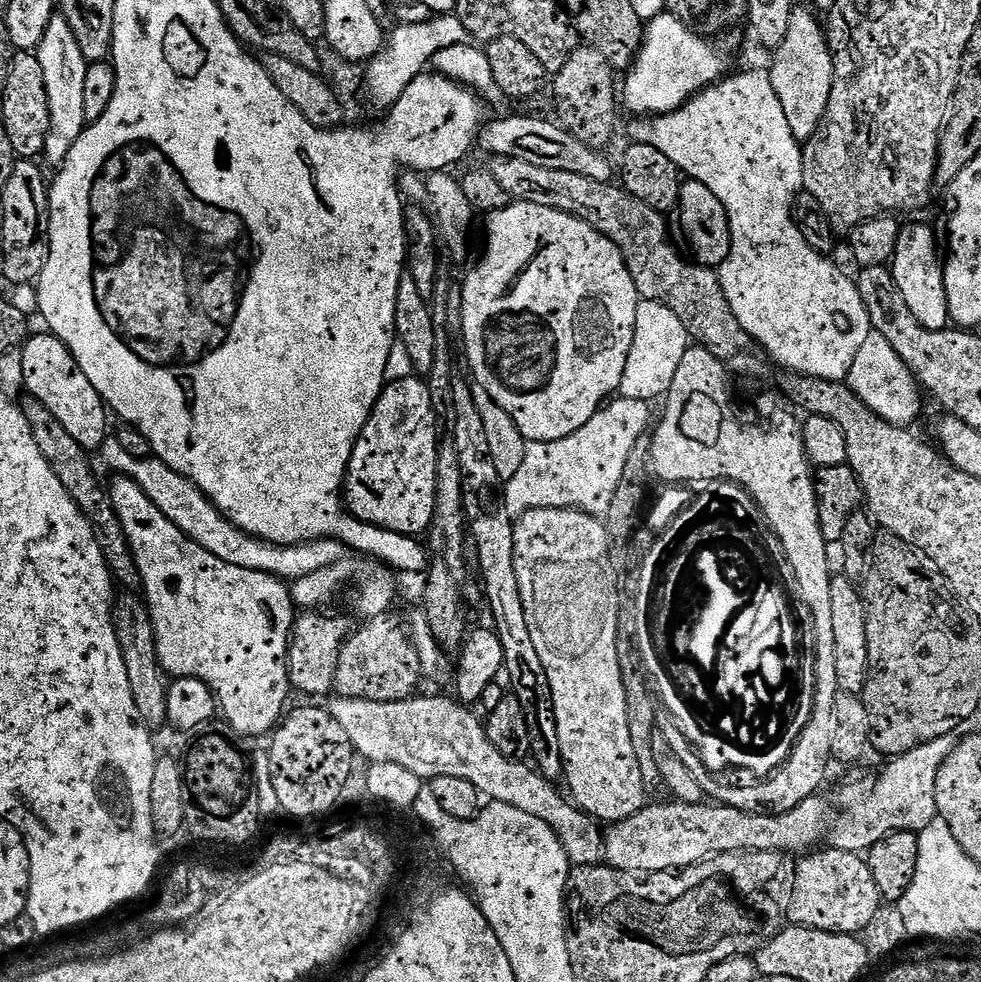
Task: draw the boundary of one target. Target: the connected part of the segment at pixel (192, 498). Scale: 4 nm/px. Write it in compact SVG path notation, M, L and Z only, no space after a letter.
M114 438L104 441L104 447L99 449L98 456L101 462L112 471L112 474L129 476L134 482L138 482L138 486L146 490L150 502L154 502L154 506L158 506L162 514L166 514L166 518L170 518L170 522L174 522L178 530L182 530L182 534L198 542L198 546L210 550L214 558L222 558L222 562L230 562L230 566L242 566L246 570L269 572L271 576L279 576L291 582L300 576L314 574L323 568L339 565L344 552L346 553L345 545L335 538L285 546L270 544L267 540L259 540L256 536L248 536L242 529L235 528L209 502L206 494L202 494L197 484L190 482L182 474L170 470L170 466L166 466L158 459L139 460L126 454L126 450L122 450L122 446Z

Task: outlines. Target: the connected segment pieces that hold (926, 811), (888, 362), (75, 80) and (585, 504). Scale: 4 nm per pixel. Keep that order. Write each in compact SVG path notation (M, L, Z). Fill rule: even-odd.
M955 735L943 736L942 738L934 738L934 742L926 742L922 746L918 746L914 750L910 750L901 756L891 757L887 761L888 764L880 772L880 777L873 784L860 784L857 788L844 788L840 792L840 801L835 804L832 800L827 800L824 794L817 794L806 798L806 802L802 802L798 806L794 806L794 810L790 810L786 814L778 814L777 816L763 816L762 814L750 814L742 810L734 810L733 808L725 808L717 806L712 802L703 804L681 804L679 802L667 802L668 804L652 804L649 803L641 812L634 814L625 820L617 820L611 825L612 828L603 833L604 838L604 860L607 867L616 868L619 872L630 872L633 874L651 874L654 872L679 872L682 868L689 868L695 864L702 864L705 860L712 859L713 856L721 856L727 852L779 852L781 854L789 854L788 852L807 853L809 850L824 848L837 848L838 850L846 850L847 852L867 853L868 849L873 848L878 842L882 842L882 838L886 838L892 832L915 832L919 834L923 828L930 826L930 822L934 822L938 817L936 815L936 783L938 782L938 772L949 755L956 748L958 743Z
M872 332L862 342L858 355L854 358L854 366L850 366L850 374L846 381L849 388L878 418L890 422L895 428L908 428L920 416L920 396L922 389L912 377L912 371L898 358L894 346L882 338L882 334Z
M62 14L56 15L50 22L35 54L42 66L42 74L46 78L46 98L50 106L50 130L46 134L46 146L42 156L43 159L48 159L53 166L59 166L63 164L66 154L70 154L74 142L78 142L78 138L86 127L86 114L82 110L82 105L85 96L86 70L90 62L82 54L81 48L78 47L78 38L74 38L74 30L70 28L70 22L66 22L66 18Z
M612 398L574 434L561 440L529 443L518 474L504 485L506 510L514 518L539 508L577 508L591 516L607 516L614 490L622 482L622 470L626 470L626 458L653 423L648 408L647 400Z

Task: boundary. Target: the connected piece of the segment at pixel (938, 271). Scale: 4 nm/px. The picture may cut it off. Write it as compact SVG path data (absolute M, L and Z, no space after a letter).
M907 224L898 234L896 253L892 255L890 267L902 299L910 305L914 318L926 330L942 330L949 327L948 307L946 306L946 282L944 281L944 260L942 248L936 245L936 236L924 224Z

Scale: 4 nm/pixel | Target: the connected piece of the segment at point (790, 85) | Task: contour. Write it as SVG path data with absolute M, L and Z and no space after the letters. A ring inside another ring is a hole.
M793 7L786 38L782 38L782 46L775 48L773 56L776 57L772 60L770 75L774 94L778 94L778 102L782 102L782 111L786 113L786 122L790 122L794 138L807 142L824 120L830 102L830 90L834 86L832 51L828 48L825 29L806 9Z

